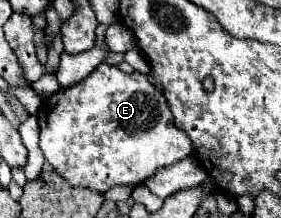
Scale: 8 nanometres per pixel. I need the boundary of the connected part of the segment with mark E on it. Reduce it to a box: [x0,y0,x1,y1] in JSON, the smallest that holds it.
[38,63,192,193]

